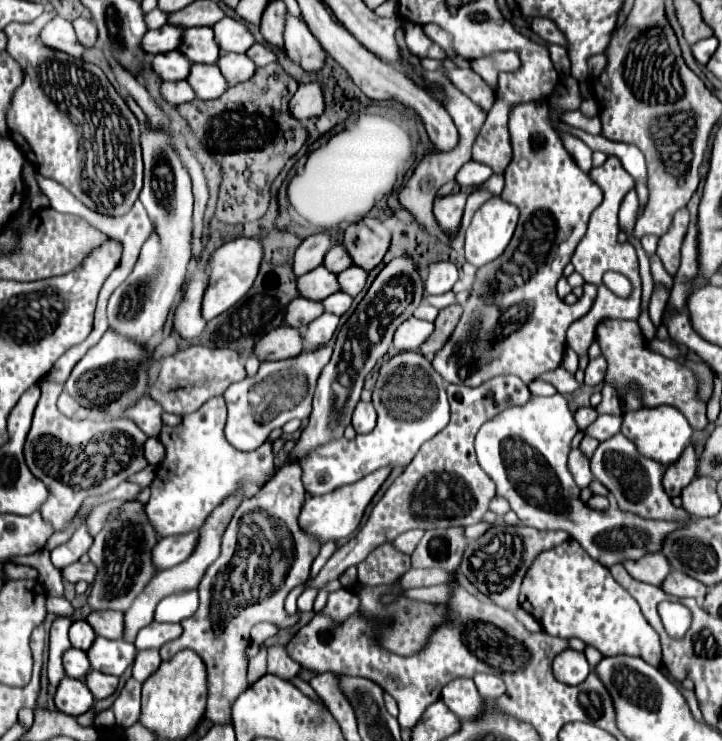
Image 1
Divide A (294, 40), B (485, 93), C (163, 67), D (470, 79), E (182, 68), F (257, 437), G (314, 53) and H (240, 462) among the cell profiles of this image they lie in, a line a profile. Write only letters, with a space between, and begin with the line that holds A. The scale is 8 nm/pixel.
A G
B D
C E
F
H

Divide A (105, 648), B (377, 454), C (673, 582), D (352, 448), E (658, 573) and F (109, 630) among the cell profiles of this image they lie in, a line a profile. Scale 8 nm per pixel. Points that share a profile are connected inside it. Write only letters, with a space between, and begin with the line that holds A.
A
B D
C
E
F

